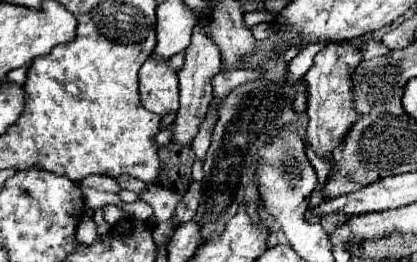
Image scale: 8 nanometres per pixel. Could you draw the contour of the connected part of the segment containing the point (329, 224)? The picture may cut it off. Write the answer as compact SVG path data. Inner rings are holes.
M326 214L326 216L320 218L320 224L322 224L322 228L324 228L328 234L332 234L332 232L336 232L340 226L344 226L350 218L352 218L352 216L346 216L346 214Z

